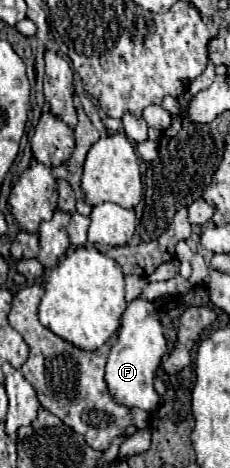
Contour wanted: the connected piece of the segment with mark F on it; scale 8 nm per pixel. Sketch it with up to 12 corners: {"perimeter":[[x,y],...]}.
{"perimeter":[[134,299],[106,361],[112,399],[148,413],[166,339],[156,305]]}

